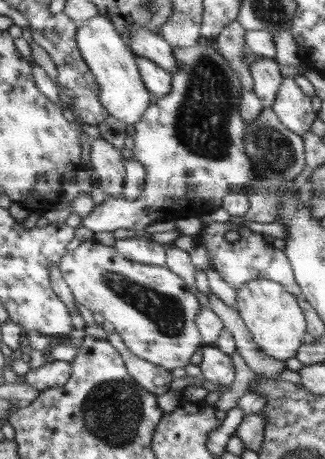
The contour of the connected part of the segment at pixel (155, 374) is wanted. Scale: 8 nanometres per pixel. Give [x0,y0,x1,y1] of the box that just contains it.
[107,332,172,396]

